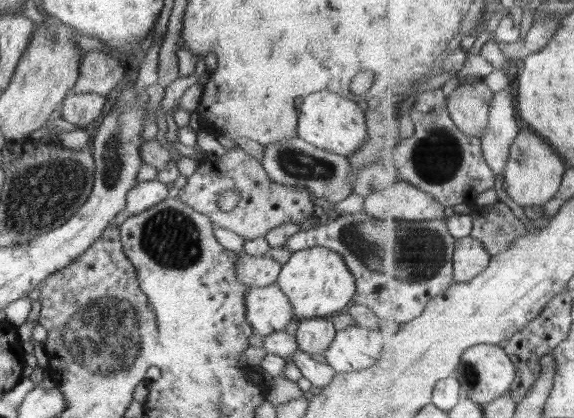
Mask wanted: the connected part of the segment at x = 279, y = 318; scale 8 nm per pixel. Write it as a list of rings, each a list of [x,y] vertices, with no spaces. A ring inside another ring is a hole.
[[[279,285],[248,286],[245,291],[246,321],[258,329],[262,337],[285,329],[294,319],[293,307]]]

